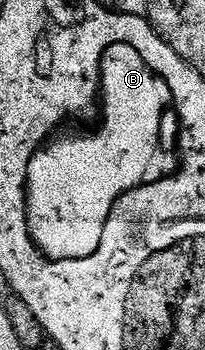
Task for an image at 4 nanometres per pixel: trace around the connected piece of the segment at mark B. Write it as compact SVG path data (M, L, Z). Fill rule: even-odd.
M110 40L110 44L106 44L106 48L98 52L98 84L94 84L94 100L90 100L90 108L86 108L86 112L66 112L66 116L62 116L62 120L58 120L58 124L54 124L54 128L50 128L50 132L42 136L44 150L31 154L30 160L26 160L26 176L22 176L22 212L26 212L26 232L30 232L34 240L42 236L42 256L46 256L50 264L78 264L78 260L90 260L90 256L98 256L98 252L102 252L102 240L106 240L106 228L110 228L110 220L114 220L114 212L118 212L118 204L122 204L126 196L134 196L134 192L142 192L142 188L154 188L154 184L166 184L166 180L178 180L178 176L186 172L186 167L182 164L186 161L186 120L180 120L181 112L182 108L178 108L178 92L170 88L170 80L166 80L166 76L162 76L162 72L158 72L158 68L154 68L154 64L150 64L150 60L146 60L146 56L142 56L142 52L138 52L138 48L130 44L130 40ZM170 131L176 134L177 156L170 152L154 152L146 164L145 158L138 156L137 140L143 136L148 143L158 144L162 135ZM101 132L106 132L110 139L107 144Z

